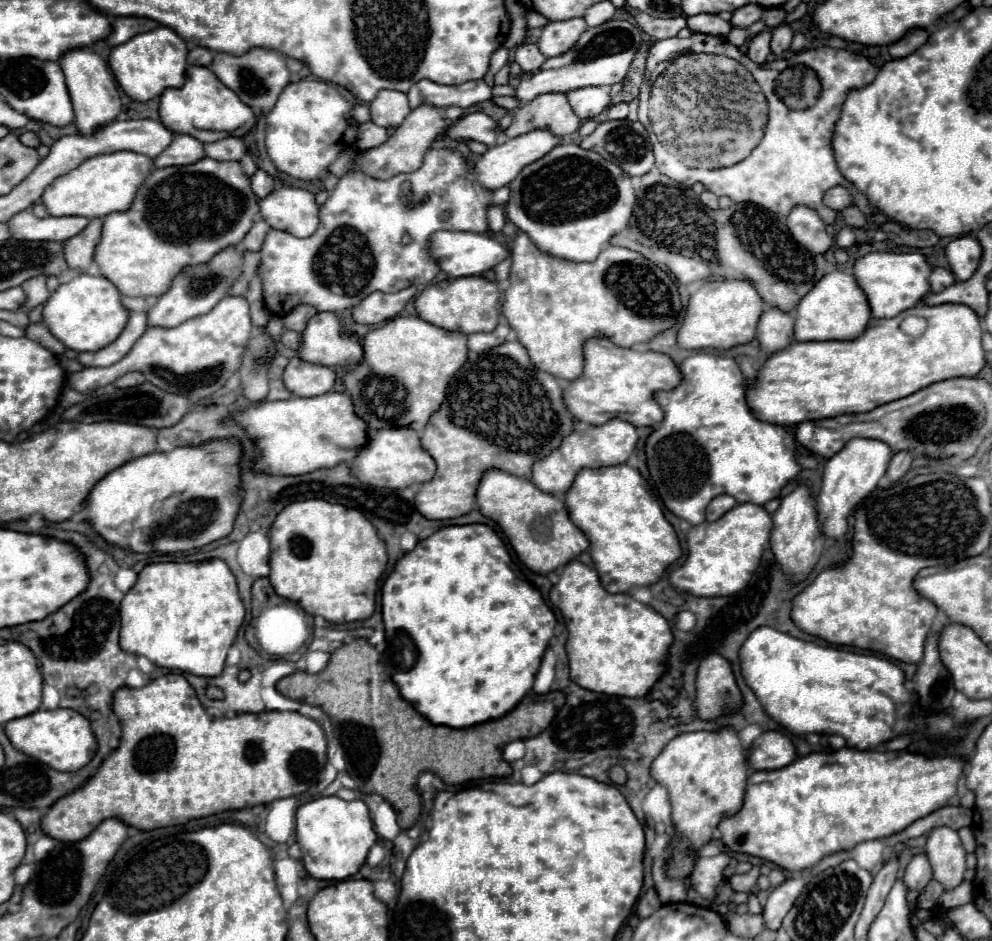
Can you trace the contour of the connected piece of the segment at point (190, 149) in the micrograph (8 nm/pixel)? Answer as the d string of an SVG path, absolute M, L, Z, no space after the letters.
M176 134L176 140L160 156L154 158L154 168L184 166L184 164L192 164L192 162L196 162L200 158L204 158L202 142L196 140L194 136Z

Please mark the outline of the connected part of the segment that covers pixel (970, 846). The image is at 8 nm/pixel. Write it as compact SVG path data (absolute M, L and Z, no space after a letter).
M960 828L960 830L958 830L958 836L960 836L962 844L964 844L964 850L966 850L966 852L974 852L976 842L974 842L972 830L970 830L970 828Z

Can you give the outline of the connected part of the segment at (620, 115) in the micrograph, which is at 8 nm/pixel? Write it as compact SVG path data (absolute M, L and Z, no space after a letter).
M626 102L608 106L608 118L610 118L610 120L624 120L626 116L628 116L628 104L626 104Z

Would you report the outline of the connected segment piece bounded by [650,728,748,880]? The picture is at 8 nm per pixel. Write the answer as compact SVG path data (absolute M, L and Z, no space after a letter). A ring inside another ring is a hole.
M730 728L720 732L680 734L670 740L662 754L652 762L650 776L668 790L672 802L670 844L674 852L666 862L666 876L670 880L686 880L694 872L696 852L712 840L714 828L720 824L720 820L734 816L742 808L748 780L746 752L740 746L738 734ZM684 840L688 840L690 846L680 850Z

